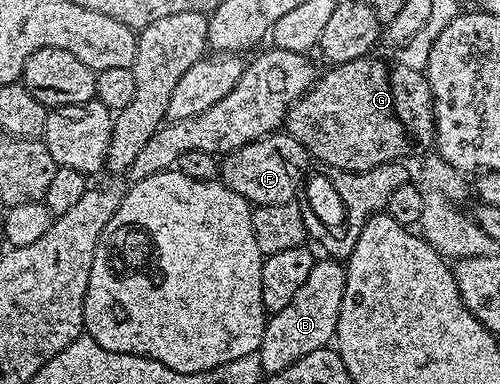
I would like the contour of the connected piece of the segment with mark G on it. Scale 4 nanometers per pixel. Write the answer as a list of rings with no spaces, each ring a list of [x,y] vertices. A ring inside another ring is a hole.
[[[365,55],[357,58],[353,62],[345,62],[344,64],[328,67],[326,69],[328,72],[324,76],[322,73],[316,79],[315,83],[311,85],[311,89],[296,104],[292,104],[291,109],[287,111],[285,121],[287,135],[295,139],[307,151],[307,155],[312,161],[320,160],[321,163],[335,168],[334,171],[336,173],[373,170],[373,166],[381,166],[385,162],[391,162],[393,160],[402,161],[404,158],[407,158],[403,156],[416,156],[416,158],[419,158],[435,143],[435,105],[431,98],[431,87],[429,86],[426,75],[418,68],[411,68],[407,62],[391,65],[387,60],[371,59],[372,57],[370,55]]]

